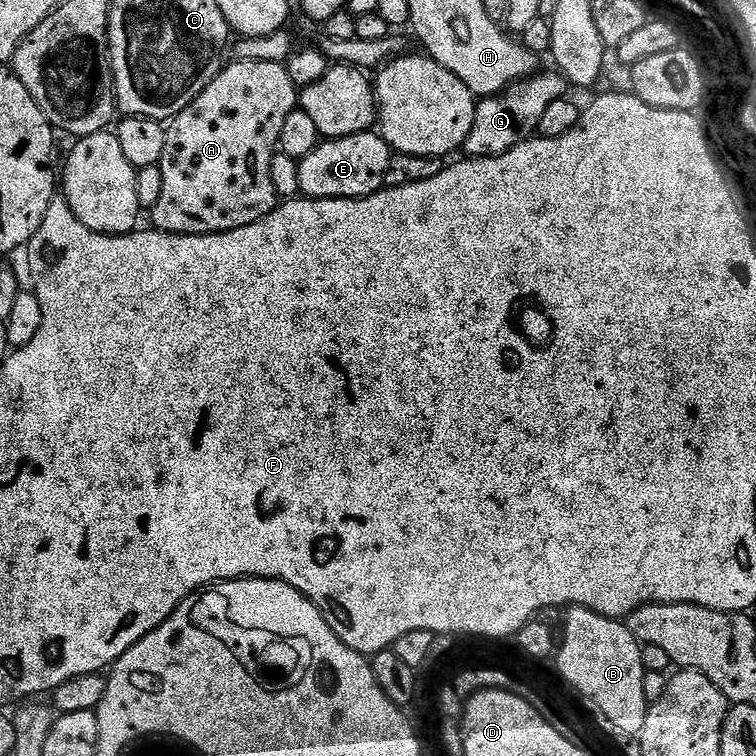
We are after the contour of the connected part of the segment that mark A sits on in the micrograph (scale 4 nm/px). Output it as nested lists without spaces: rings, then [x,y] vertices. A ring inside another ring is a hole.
[[[237,60],[225,63],[221,72],[182,110],[178,115],[172,117],[166,128],[166,150],[162,150],[162,158],[159,168],[162,170],[162,195],[158,203],[150,209],[152,216],[151,227],[158,232],[169,232],[170,234],[182,234],[183,236],[205,236],[206,234],[218,234],[238,230],[242,226],[250,226],[250,222],[258,222],[266,218],[278,207],[278,197],[274,190],[274,182],[270,182],[270,162],[276,156],[280,147],[280,135],[286,118],[298,106],[298,89],[290,78],[287,67],[278,62],[254,62],[253,60]]]

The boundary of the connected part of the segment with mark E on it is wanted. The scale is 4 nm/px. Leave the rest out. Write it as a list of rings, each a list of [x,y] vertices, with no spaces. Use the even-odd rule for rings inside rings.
[[[369,130],[353,136],[343,136],[337,140],[325,139],[304,160],[299,161],[298,182],[301,193],[313,200],[358,200],[362,196],[373,196],[384,188],[386,166],[390,166],[393,156],[392,147],[384,141],[383,136]]]

